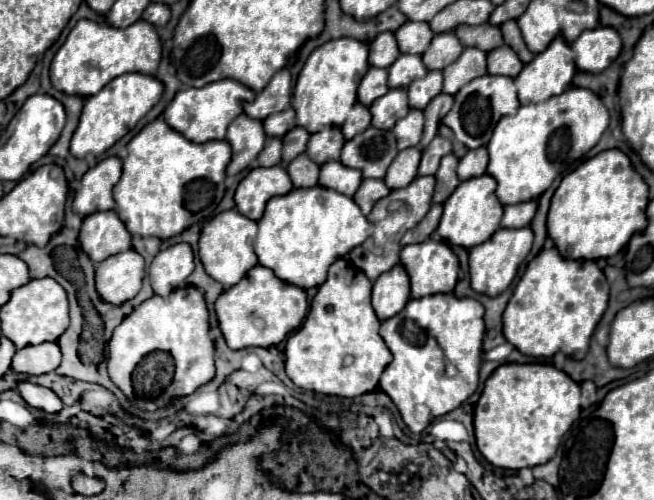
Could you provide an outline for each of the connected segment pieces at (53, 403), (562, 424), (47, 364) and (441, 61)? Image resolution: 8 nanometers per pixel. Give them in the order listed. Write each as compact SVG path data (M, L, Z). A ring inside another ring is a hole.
M20 382L18 384L18 390L22 394L22 398L32 406L32 408L38 408L42 412L48 412L48 414L58 414L64 404L62 400L48 388L42 388L42 386L34 386L30 382Z
M502 364L486 380L474 408L480 454L498 468L522 470L554 458L562 436L580 416L580 386L550 364Z
M44 342L40 346L26 346L18 350L12 360L12 370L18 374L40 376L60 366L60 348L56 342Z
M444 32L444 34L434 36L430 48L422 54L422 60L428 70L444 70L462 54L462 50L464 46L456 38L456 34Z

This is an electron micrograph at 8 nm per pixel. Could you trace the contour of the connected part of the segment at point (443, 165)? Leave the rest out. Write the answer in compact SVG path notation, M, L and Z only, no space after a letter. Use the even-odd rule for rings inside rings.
M448 154L442 158L440 162L440 168L436 172L436 192L434 192L434 202L438 204L444 204L452 190L456 190L456 186L460 184L458 176L456 176L456 164L458 164L458 158L454 154Z

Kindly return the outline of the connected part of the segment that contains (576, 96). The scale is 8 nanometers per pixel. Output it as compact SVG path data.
M570 88L546 102L520 106L514 116L504 116L488 142L488 170L496 182L496 196L502 206L538 200L558 176L564 176L568 164L580 160L592 150L608 128L608 110L592 90Z

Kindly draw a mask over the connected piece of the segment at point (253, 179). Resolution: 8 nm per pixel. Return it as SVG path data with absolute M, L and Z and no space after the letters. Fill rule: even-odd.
M258 166L250 170L248 176L238 184L234 194L236 210L246 218L260 220L266 202L272 196L288 194L292 188L294 188L292 180L282 166L270 166L270 168Z

